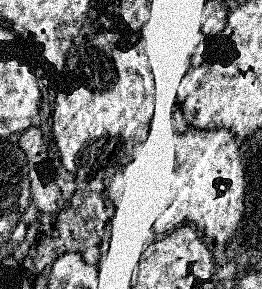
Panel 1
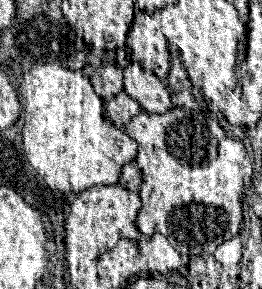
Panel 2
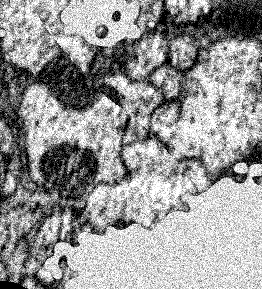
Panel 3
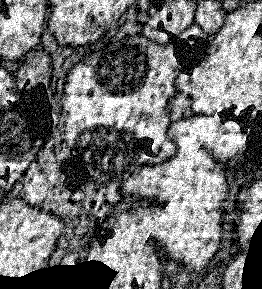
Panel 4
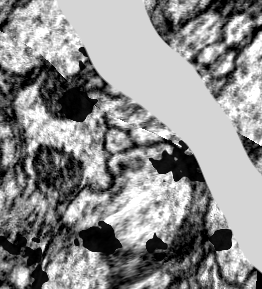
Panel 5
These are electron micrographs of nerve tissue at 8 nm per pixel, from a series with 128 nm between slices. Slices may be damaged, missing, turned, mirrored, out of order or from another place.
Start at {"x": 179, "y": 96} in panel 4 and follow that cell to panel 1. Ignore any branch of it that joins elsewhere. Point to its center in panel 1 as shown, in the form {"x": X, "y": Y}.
{"x": 176, "y": 125}

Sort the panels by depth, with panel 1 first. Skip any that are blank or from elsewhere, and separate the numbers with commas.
1, 3, 5, 2, 4

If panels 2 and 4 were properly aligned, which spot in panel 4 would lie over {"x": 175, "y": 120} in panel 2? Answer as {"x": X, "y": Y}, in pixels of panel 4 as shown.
{"x": 139, "y": 46}

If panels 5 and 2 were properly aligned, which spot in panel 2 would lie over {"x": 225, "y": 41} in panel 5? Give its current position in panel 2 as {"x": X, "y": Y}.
{"x": 118, "y": 90}

